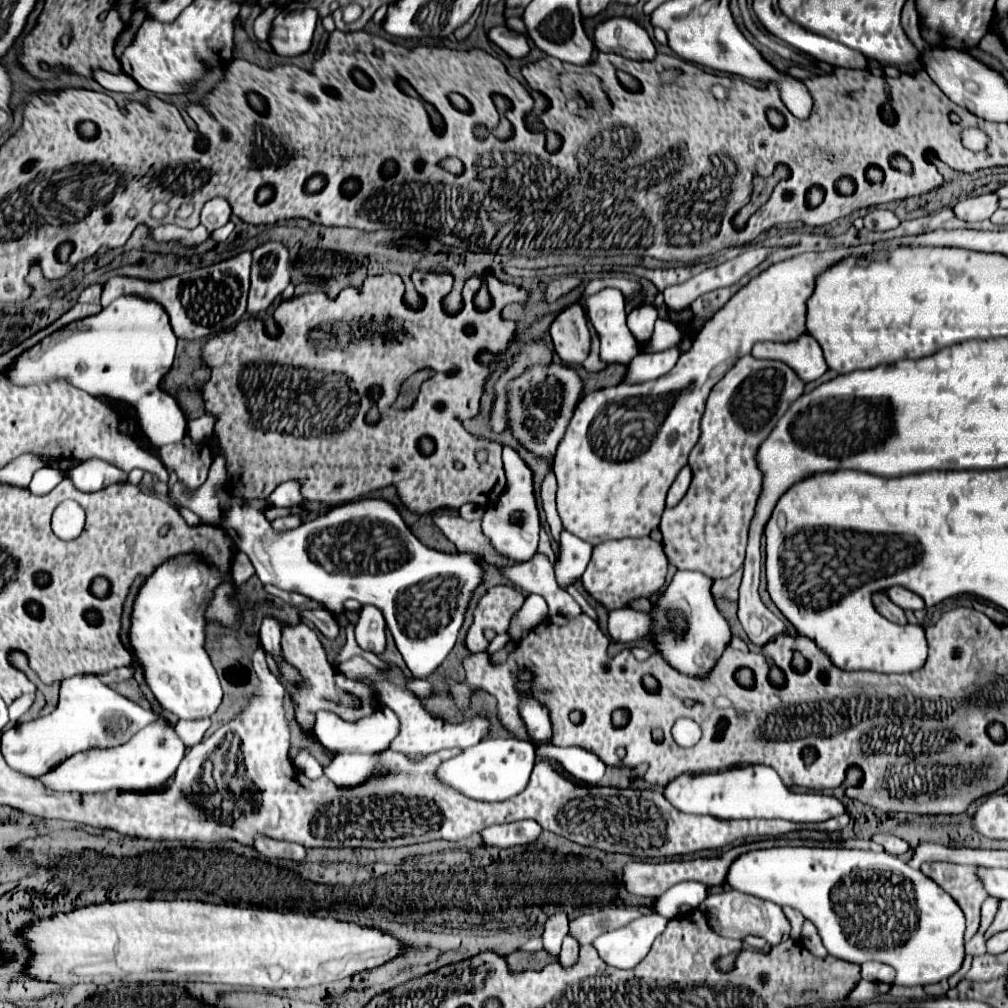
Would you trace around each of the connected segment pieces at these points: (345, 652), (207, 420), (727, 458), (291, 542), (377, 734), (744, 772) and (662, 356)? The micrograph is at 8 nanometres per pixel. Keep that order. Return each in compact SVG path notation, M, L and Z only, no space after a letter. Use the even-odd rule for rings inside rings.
M350 623L345 628L345 632L347 636L346 643L337 655L336 662L332 663L335 669L337 669L338 665L345 663L345 661L349 661L349 659L353 659L353 657L365 657L369 663L373 663L373 665L377 665L377 667L381 667L381 669L387 667L387 665L385 665L381 659L377 659L373 653L363 651L363 649L358 646L354 636L354 624Z
M209 415L193 419L193 421L187 423L187 433L185 435L189 435L189 439L195 441L195 443L197 441L199 443L207 443L213 437L213 423L215 423L215 419L209 417Z
M753 355L741 357L731 371L713 387L705 413L701 417L701 437L689 455L689 465L693 469L693 481L685 493L685 497L673 509L665 509L661 517L661 533L663 533L663 549L677 569L693 569L701 571L711 579L725 579L733 575L745 559L747 531L753 519L755 503L761 493L761 471L757 471L757 445L769 435L777 417L785 413L785 409L795 401L795 397L803 395L805 381L785 365L783 361L771 359L755 359Z
M291 479L281 483L269 499L241 500L234 496L230 497L230 508L225 513L225 523L222 528L230 533L235 539L235 545L239 551L247 553L255 575L261 579L263 585L275 585L283 591L301 593L317 603L321 603L327 611L333 615L345 613L345 601L357 599L361 605L377 605L387 621L387 627L397 643L399 653L403 655L409 671L423 679L431 675L443 659L449 655L457 641L457 633L465 621L467 605L473 597L473 591L483 581L483 569L481 569L481 555L477 553L445 553L435 551L427 545L423 545L411 529L405 525L403 517L395 509L393 503L385 499L361 499L353 501L341 507L335 507L321 515L315 521L303 523L293 531L277 533L271 526L271 522L264 516L263 510L267 507L297 507L303 503L301 495L301 483Z
M387 707L375 715L363 717L357 723L339 721L337 715L325 713L325 711L317 713L317 721L315 721L315 737L319 739L321 745L325 745L325 749L335 751L335 753L381 753L381 751L389 749L397 731L399 731L399 719Z
M745 765L721 773L681 775L673 779L665 791L665 799L681 813L711 815L717 819L787 819L795 823L815 823L847 813L843 803L831 795L821 793L793 793L789 791L775 769L767 765Z
M679 347L667 349L667 351L659 351L659 353L637 353L627 365L625 365L625 375L621 379L621 383L645 383L645 381L653 381L661 375L665 375L665 369L669 369L669 361L677 361L679 357Z

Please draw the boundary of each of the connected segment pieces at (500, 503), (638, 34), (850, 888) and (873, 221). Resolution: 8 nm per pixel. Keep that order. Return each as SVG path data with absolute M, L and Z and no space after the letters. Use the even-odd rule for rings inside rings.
M511 447L503 449L503 467L505 467L505 475L507 475L507 485L501 491L501 495L497 497L497 501L487 509L487 513L483 517L483 531L507 531L507 537L493 535L493 533L485 533L485 537L491 541L493 549L499 555L521 563L521 561L527 561L529 557L533 557L533 553L537 551L539 527L541 527L535 493L533 493L533 473Z
M611 17L593 29L597 51L617 53L625 59L655 59L655 45L647 31L629 17Z
M773 847L773 849L759 849L759 851L747 851L743 855L739 855L727 875L725 875L725 883L731 885L737 891L761 897L761 899L769 899L777 905L791 905L793 909L799 909L803 913L805 919L813 921L813 925L817 927L825 949L833 955L839 953L847 953L847 955L867 955L871 961L881 961L887 963L891 967L895 967L897 971L897 983L905 985L905 987L913 987L913 985L929 985L929 983L939 983L941 979L951 977L963 963L963 933L965 933L965 915L961 911L961 907L955 903L955 899L945 893L931 877L925 877L919 869L911 869L907 865L905 859L889 855L889 853L875 853L875 851L863 851L863 849L819 849L819 847Z
M871 209L865 217L863 217L863 225L869 231L889 231L895 229L899 225L899 219L887 211L887 209Z

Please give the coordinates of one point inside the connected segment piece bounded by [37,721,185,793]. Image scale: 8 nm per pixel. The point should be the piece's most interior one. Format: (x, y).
(143, 764)

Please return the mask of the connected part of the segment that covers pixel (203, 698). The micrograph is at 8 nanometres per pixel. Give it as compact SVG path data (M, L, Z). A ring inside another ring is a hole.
M183 553L165 559L141 585L139 593L133 601L131 611L131 627L129 627L129 643L133 649L133 655L137 663L143 669L143 679L159 705L173 713L177 719L203 719L211 717L223 697L221 683L217 677L217 671L205 651L205 611L215 595L215 589L231 577L231 571L227 575L221 575L217 567L209 565L199 557L199 553Z

